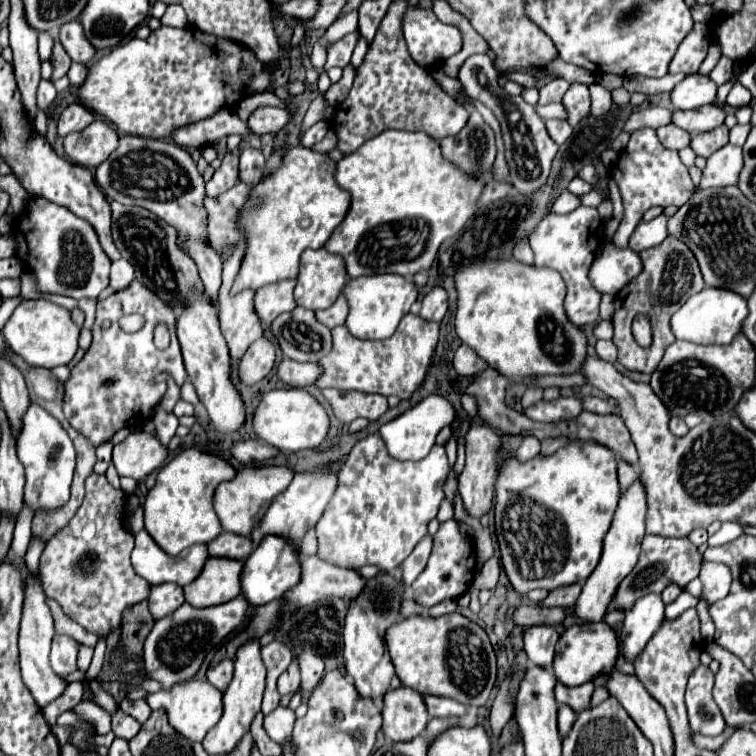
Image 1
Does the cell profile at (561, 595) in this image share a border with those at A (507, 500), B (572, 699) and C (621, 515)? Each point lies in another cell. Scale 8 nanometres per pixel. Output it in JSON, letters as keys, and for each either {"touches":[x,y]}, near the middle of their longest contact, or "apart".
{"A":{"touches":[566,585]},"B":"apart","C":{"touches":[578,595]}}

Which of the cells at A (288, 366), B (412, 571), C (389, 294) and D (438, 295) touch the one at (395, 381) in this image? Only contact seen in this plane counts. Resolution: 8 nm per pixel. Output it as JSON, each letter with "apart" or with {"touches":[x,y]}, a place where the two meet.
{"A":{"touches":[319,374]},"B":"apart","C":{"touches":[376,340]},"D":{"touches":[428,320]}}

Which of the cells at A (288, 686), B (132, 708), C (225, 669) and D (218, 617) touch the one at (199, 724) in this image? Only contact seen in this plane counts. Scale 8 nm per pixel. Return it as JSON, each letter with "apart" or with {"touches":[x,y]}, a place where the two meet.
{"A":"apart","B":{"touches":[147,704]},"C":{"touches":[214,685]},"D":{"touches":[177,684]}}

